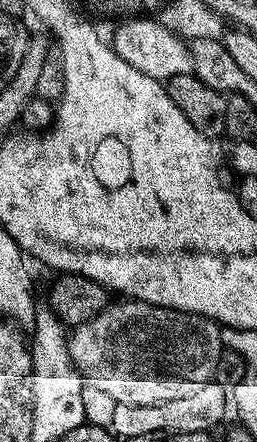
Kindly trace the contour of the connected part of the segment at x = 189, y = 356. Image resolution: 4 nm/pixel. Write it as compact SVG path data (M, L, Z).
M119 301L122 301L119 305L107 305L104 311L100 311L100 315L88 319L83 325L73 326L69 334L70 357L89 384L112 395L117 405L152 407L156 403L168 403L168 399L184 399L184 395L196 391L196 387L214 380L216 363L223 350L218 322L204 315L150 305L147 301Z

